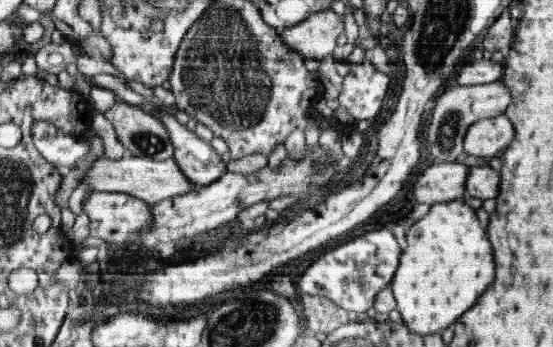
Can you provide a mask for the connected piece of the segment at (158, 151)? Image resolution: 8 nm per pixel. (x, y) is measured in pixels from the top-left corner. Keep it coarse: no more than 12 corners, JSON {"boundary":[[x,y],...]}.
{"boundary":[[120,99],[104,115],[127,154],[173,158],[164,125]]}

